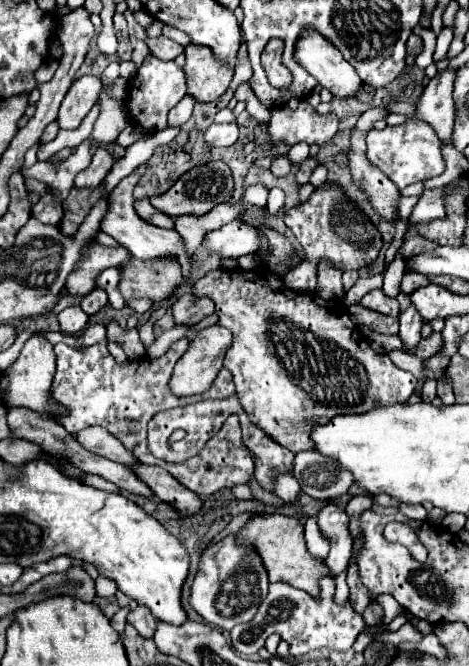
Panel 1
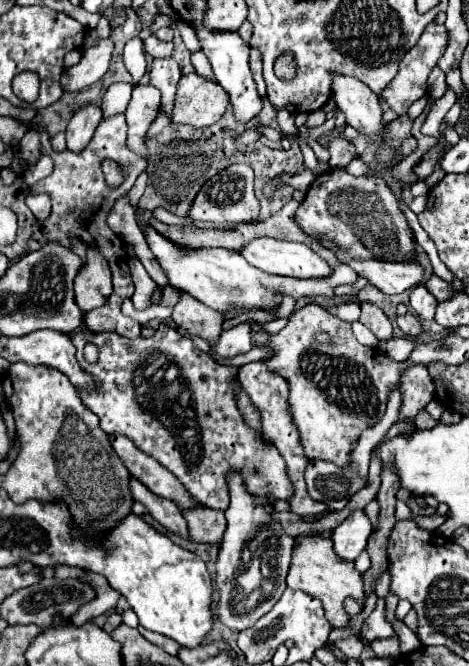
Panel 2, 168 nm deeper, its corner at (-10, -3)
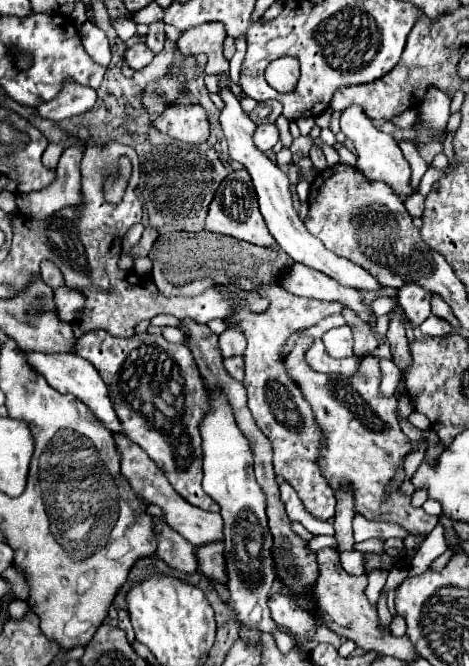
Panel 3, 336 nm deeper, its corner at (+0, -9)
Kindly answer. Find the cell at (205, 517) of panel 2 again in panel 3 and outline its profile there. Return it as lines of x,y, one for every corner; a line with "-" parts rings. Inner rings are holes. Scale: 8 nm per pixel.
206,543
202,547
196,547
196,559
200,571
218,581
226,583
226,567
224,567
224,545
222,543

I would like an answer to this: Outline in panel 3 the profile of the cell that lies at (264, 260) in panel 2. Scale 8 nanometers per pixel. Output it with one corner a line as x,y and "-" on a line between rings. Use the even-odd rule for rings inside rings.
292,263
280,273
280,279
276,283
294,295
314,297
322,301
340,301
346,307
354,309
364,321
368,321
370,313
362,303
360,291
336,283
328,275
322,275
322,271
314,271
312,267
306,267
302,263

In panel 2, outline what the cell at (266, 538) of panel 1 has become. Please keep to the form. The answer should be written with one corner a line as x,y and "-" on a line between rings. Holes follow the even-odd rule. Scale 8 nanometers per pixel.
304,537
300,545
294,547
292,553
292,565
290,565
290,573
288,573
288,587
290,589
300,589
312,597
318,597
324,605
326,611
326,619
334,625
334,627
348,627
350,623
350,615
344,609
344,599
352,597
356,599
360,605
364,605
364,579
362,573
354,567
352,561
346,561
342,557
338,557
334,553
334,545
332,539
322,539
322,537

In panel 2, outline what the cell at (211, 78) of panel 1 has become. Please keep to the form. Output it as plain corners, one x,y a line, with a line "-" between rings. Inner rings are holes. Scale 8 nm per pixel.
198,73
180,79
172,109
172,123
204,129
214,125
228,107
228,95
218,83
206,81

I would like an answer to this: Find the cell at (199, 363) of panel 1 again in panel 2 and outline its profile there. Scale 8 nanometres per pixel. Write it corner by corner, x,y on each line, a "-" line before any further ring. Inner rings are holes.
242,323
236,325
228,331
224,331
218,339
218,343
214,345
214,351
220,357
234,357
240,353
248,353
252,349
252,341
250,341
250,325

